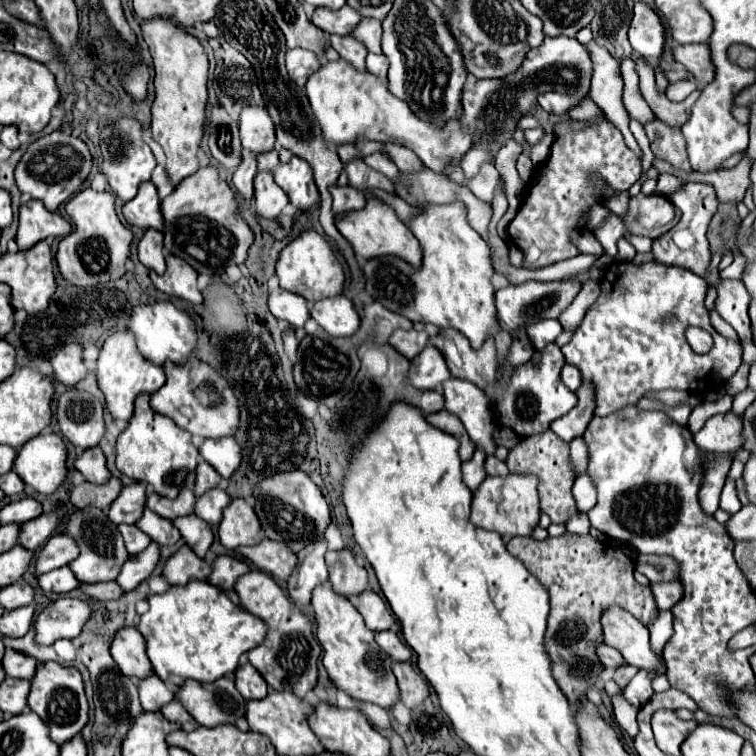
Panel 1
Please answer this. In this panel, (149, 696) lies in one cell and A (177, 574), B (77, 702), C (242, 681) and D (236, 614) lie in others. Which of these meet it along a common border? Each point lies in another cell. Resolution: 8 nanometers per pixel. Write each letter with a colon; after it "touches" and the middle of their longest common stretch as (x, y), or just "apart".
A: apart
B: apart
C: apart
D: touches (160, 678)

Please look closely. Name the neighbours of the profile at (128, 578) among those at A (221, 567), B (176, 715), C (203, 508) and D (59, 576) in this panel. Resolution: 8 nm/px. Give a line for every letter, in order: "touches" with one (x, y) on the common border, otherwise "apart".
A: apart
B: apart
C: apart
D: apart

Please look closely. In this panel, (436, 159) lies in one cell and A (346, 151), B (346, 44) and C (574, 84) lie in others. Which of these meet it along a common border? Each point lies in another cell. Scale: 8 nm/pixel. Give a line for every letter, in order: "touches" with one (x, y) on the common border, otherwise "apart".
A: touches (344, 144)
B: touches (352, 65)
C: touches (469, 150)

